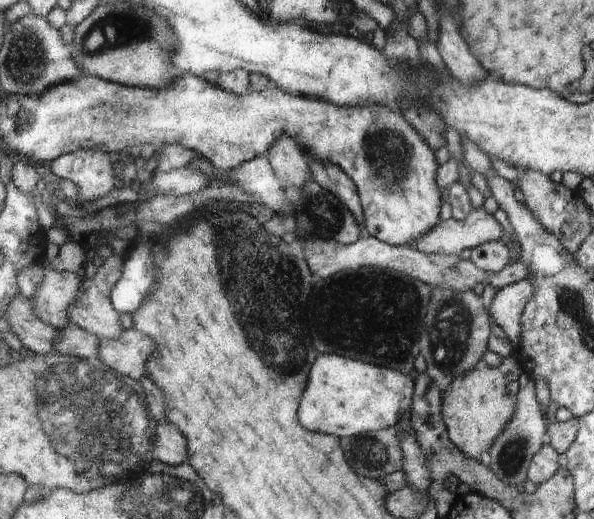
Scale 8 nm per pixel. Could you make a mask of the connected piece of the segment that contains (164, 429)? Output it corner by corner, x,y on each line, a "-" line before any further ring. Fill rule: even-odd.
166,420
157,421
153,458
164,464
179,465
187,456
186,440
180,430

